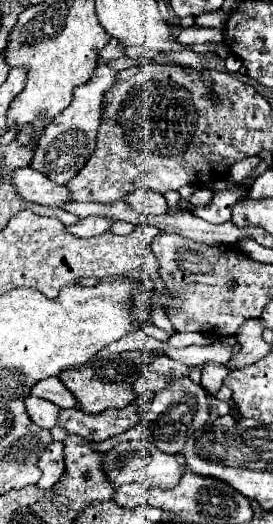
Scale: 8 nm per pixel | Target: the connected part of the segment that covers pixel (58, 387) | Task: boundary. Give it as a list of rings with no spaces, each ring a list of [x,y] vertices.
[[[44,378],[40,382],[36,382],[30,392],[30,396],[38,396],[38,398],[44,398],[44,400],[50,400],[54,402],[56,406],[60,408],[74,408],[76,406],[76,400],[72,398],[72,394],[68,394],[66,386],[58,380],[58,378]]]

